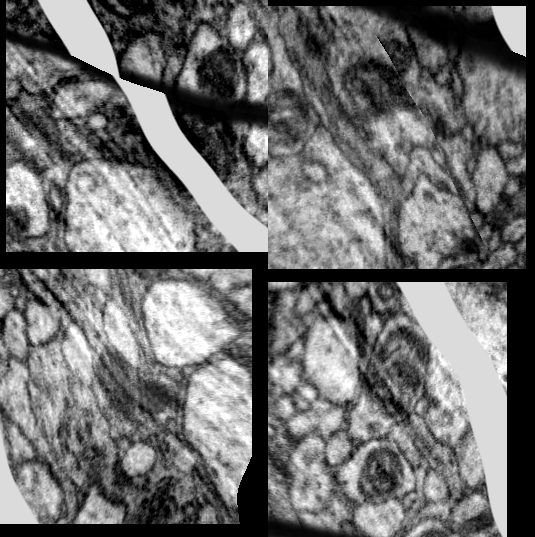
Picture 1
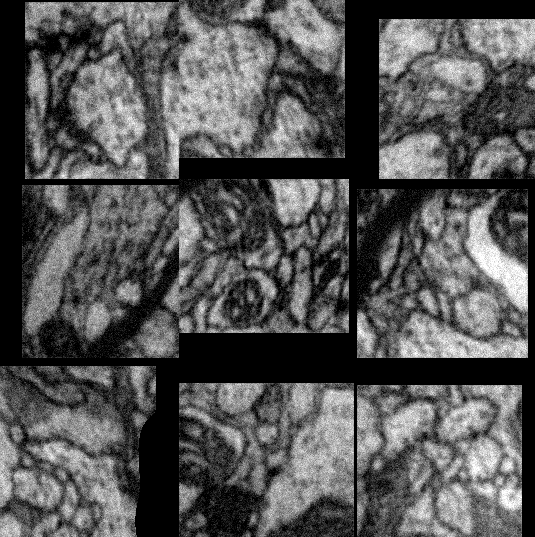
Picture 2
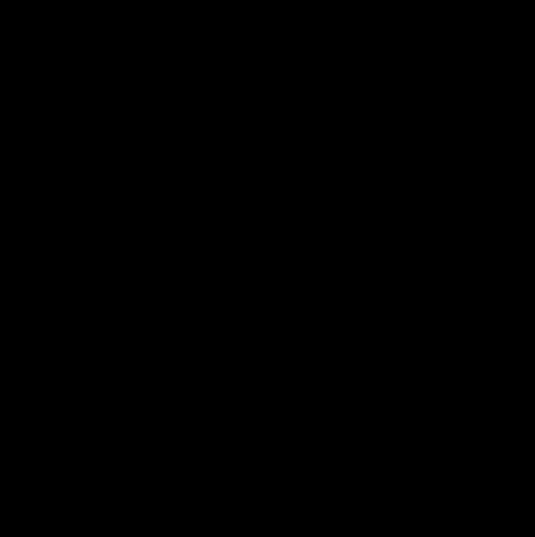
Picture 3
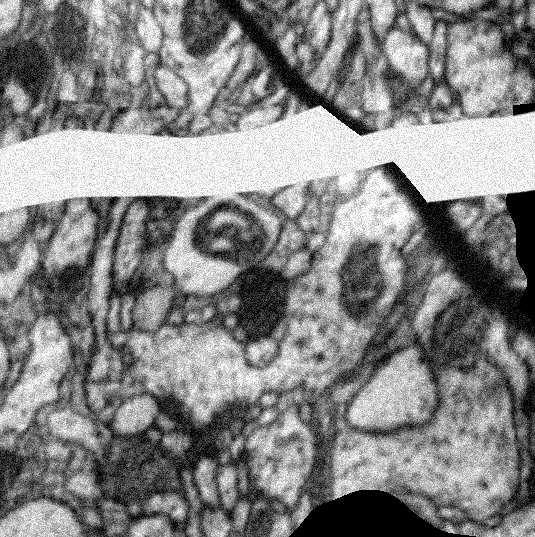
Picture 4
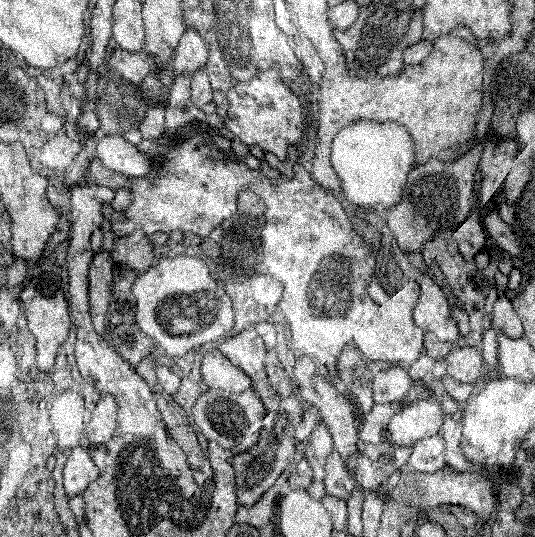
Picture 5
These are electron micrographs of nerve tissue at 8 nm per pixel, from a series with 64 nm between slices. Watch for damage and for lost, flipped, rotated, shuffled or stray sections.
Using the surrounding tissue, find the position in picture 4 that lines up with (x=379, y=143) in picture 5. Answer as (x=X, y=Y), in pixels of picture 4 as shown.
(x=405, y=412)

